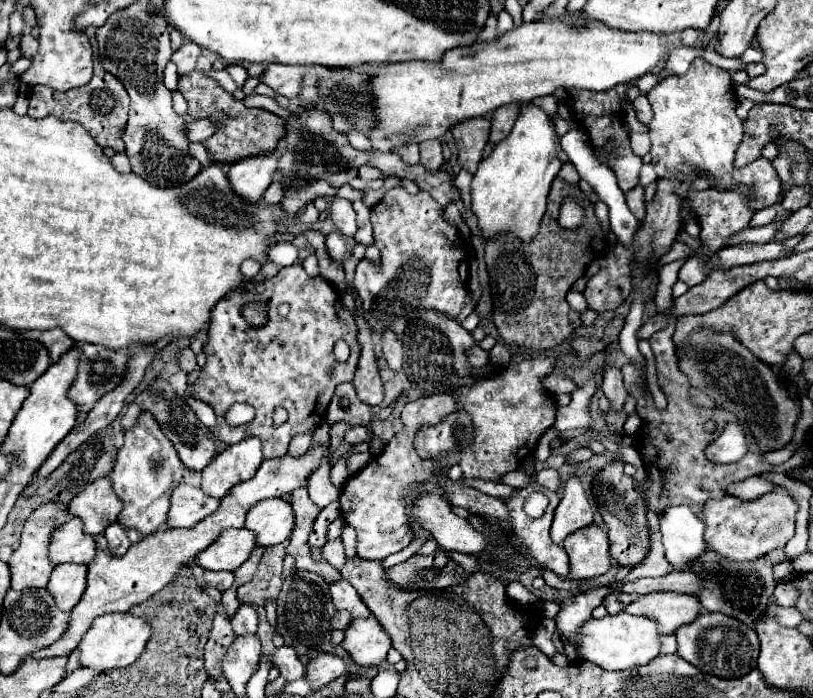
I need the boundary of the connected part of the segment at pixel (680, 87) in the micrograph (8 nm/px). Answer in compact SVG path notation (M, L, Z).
M701 57L695 59L689 71L681 77L665 77L647 95L655 115L649 123L651 137L651 165L659 179L669 175L681 181L689 177L711 177L713 189L731 189L745 185L753 191L751 211L765 209L779 199L781 179L771 161L755 161L749 167L737 169L733 165L735 151L743 139L743 121L735 115L737 99L733 95L733 81L729 71L715 67Z

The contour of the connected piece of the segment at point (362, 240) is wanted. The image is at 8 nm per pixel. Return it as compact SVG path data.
M355 201L353 209L357 213L357 233L353 235L353 239L359 245L373 245L373 231L371 231L371 223L369 223L369 207L363 201Z

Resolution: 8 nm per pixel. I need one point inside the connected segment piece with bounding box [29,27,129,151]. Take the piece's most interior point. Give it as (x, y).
(101, 107)

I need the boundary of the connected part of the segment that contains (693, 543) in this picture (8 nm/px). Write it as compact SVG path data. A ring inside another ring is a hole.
M685 505L667 507L659 515L659 531L667 561L673 563L677 571L685 571L685 567L707 549L703 529L703 521Z

